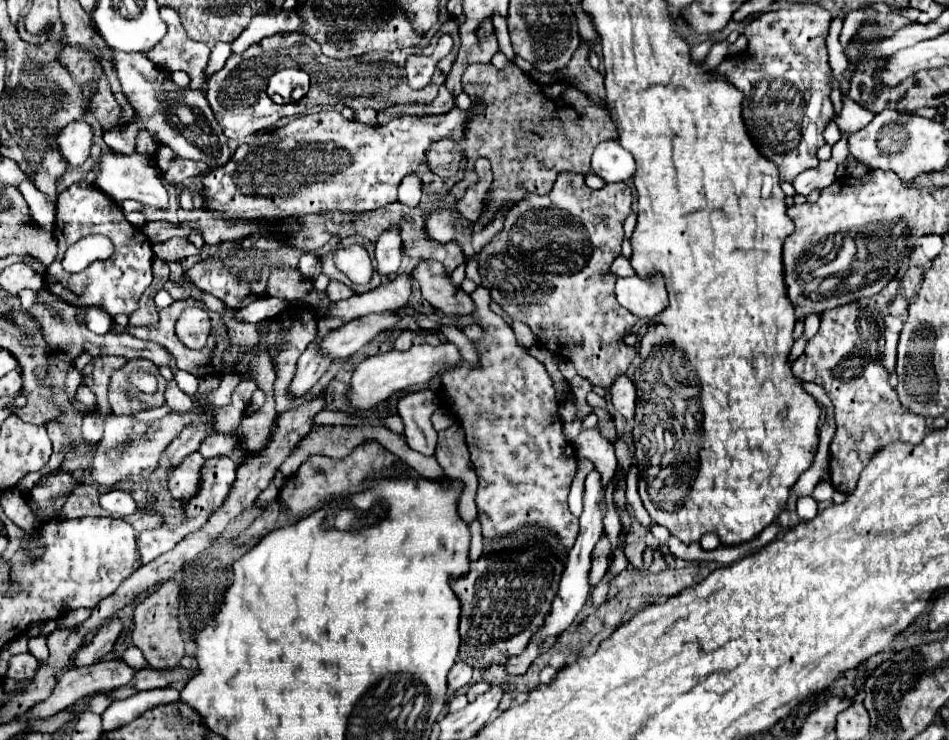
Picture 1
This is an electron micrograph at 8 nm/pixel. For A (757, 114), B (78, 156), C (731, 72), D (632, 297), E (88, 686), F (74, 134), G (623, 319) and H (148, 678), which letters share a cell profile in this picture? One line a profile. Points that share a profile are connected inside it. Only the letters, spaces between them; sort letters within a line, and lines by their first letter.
A C
B F
D
E
G
H

